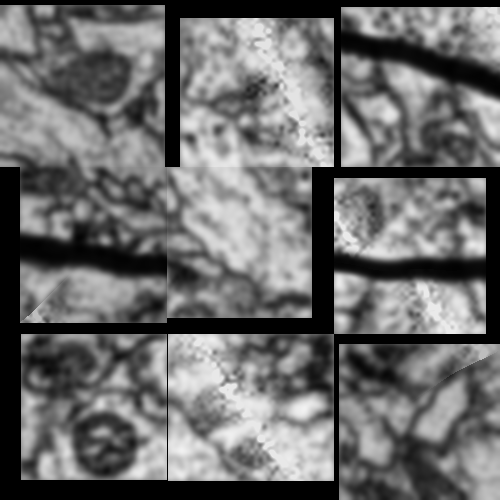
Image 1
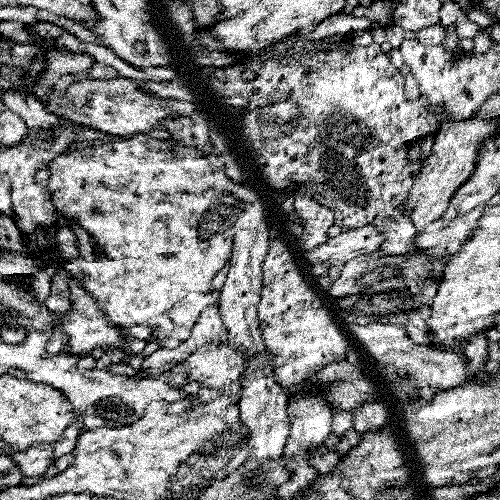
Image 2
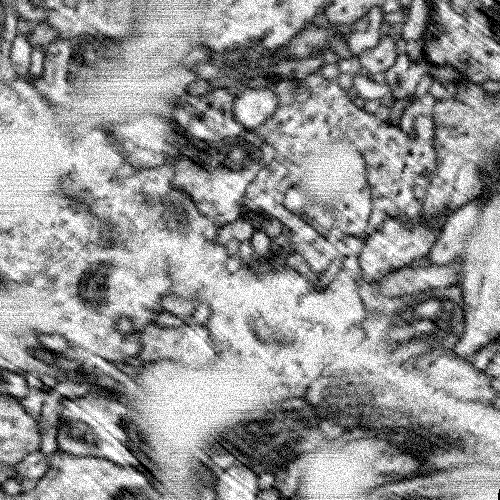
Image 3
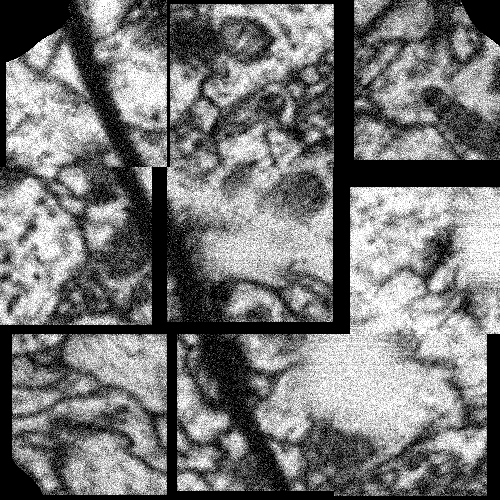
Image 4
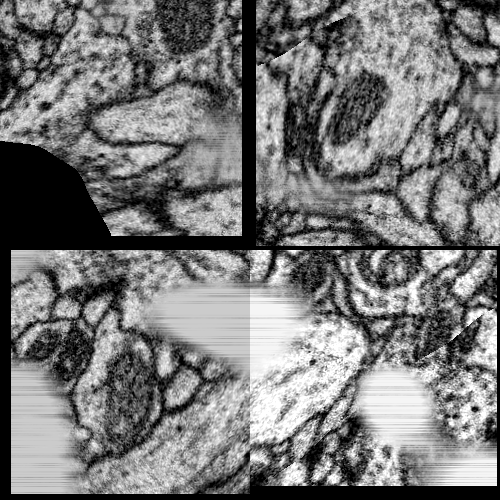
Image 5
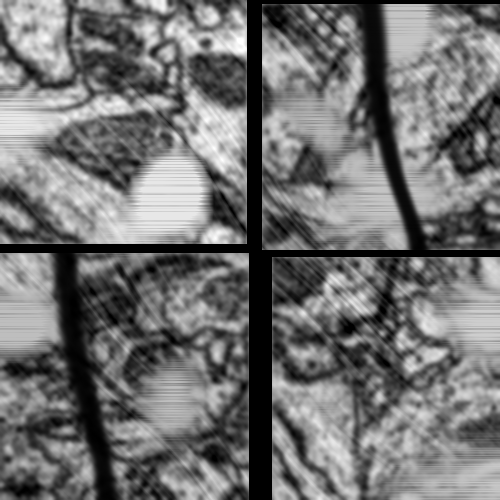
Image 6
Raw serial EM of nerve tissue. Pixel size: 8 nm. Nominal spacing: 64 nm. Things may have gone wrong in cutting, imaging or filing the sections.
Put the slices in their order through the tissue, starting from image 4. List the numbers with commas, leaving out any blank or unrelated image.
4, 1, 5, 2, 6, 3

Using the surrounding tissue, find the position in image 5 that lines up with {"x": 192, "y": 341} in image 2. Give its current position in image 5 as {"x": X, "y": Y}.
{"x": 436, "y": 175}

